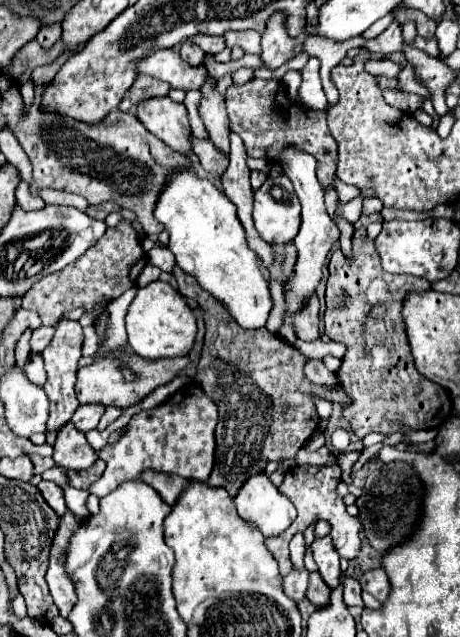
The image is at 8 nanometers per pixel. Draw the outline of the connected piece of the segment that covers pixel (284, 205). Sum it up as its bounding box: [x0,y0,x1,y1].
[253,175,301,245]

